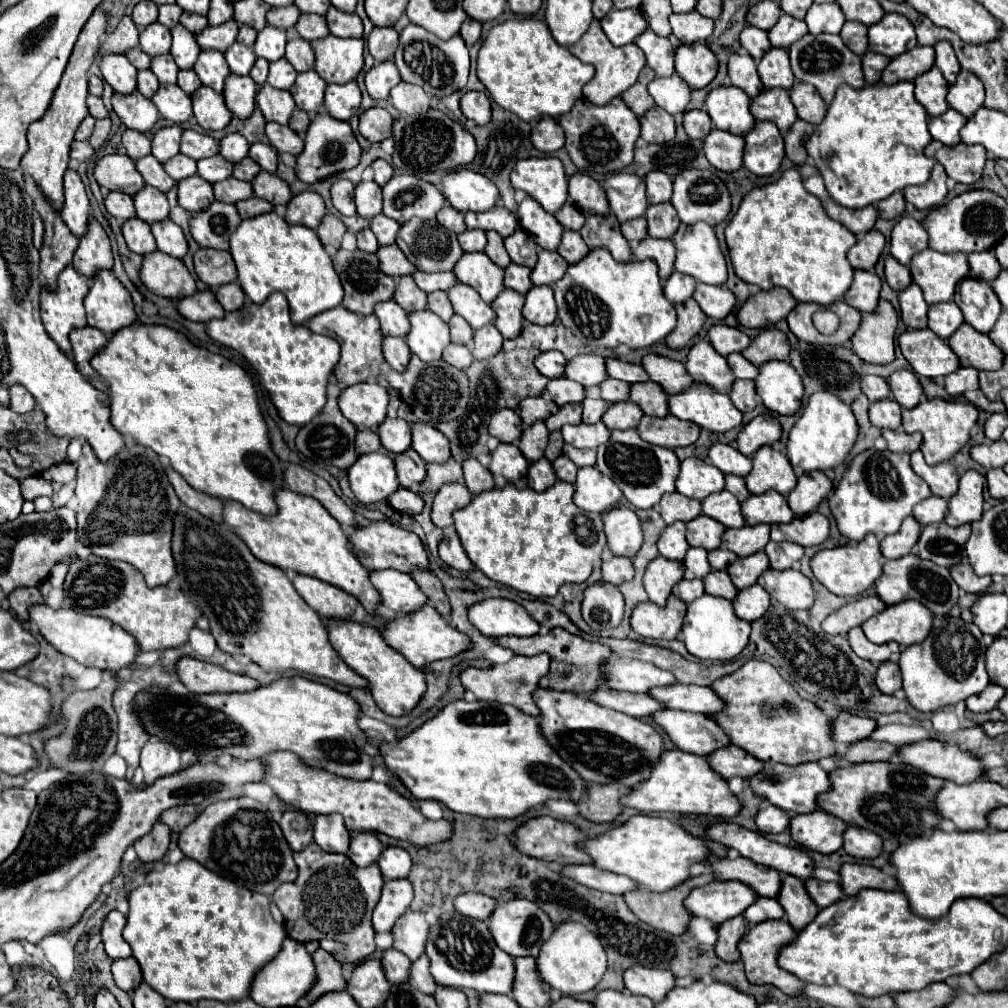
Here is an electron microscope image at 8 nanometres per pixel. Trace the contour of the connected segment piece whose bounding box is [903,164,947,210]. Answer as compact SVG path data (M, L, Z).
M935 164L933 172L931 172L931 178L925 184L921 184L921 186L909 186L909 188L903 190L905 200L911 202L919 210L923 210L923 208L935 208L947 196L945 180L947 180L945 168L941 168L941 164Z

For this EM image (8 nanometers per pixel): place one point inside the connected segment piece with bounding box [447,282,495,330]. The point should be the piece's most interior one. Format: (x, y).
(466, 302)

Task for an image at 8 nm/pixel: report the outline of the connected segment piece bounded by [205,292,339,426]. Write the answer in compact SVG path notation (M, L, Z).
M273 292L263 304L247 300L239 310L207 322L205 332L249 360L287 424L303 426L321 412L327 400L327 380L339 358L339 344L329 336L311 332L307 326L295 326L289 318L285 294Z

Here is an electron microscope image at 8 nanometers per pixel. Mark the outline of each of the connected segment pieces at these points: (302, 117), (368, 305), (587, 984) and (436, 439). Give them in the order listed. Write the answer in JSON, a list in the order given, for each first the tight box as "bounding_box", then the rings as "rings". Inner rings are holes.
[{"bounding_box":[289,110,311,138],"rings":[[[295,110],[293,116],[289,118],[289,128],[293,128],[303,138],[303,134],[305,134],[305,130],[309,126],[309,120],[311,118],[309,118],[309,114],[305,110]]]},{"bounding_box":[333,248,395,314],"rings":[[[339,248],[339,252],[337,252],[335,258],[333,258],[333,266],[335,266],[335,272],[339,274],[341,286],[343,286],[343,290],[345,290],[343,306],[345,306],[347,310],[357,312],[357,314],[371,314],[375,304],[393,298],[395,280],[379,270],[379,260],[377,260],[375,254],[361,252],[361,250],[349,252],[349,250],[345,250],[345,248]]]},{"bounding_box":[537,922,607,996],"rings":[[[565,922],[555,926],[553,936],[541,946],[541,952],[537,956],[537,968],[541,978],[551,988],[557,988],[561,994],[573,996],[593,990],[599,984],[607,968],[607,956],[605,956],[605,948],[601,946],[599,938],[593,936],[593,932],[589,932],[583,924]]]},{"bounding_box":[411,424,451,464],"rings":[[[413,424],[411,432],[413,432],[411,448],[419,452],[419,456],[425,462],[441,464],[451,456],[449,440],[441,432],[437,432],[437,428],[433,428],[431,424]]]}]

